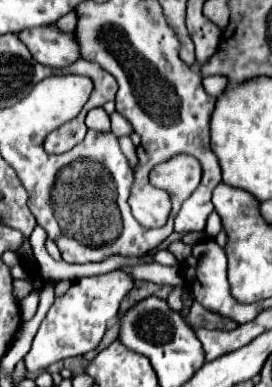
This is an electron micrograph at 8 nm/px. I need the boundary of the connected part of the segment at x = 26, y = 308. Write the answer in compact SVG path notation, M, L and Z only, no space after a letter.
M31 292L29 296L25 296L21 302L19 302L19 310L21 310L21 318L25 322L29 322L33 316L35 316L35 310L37 310L37 304L39 304L39 292Z

